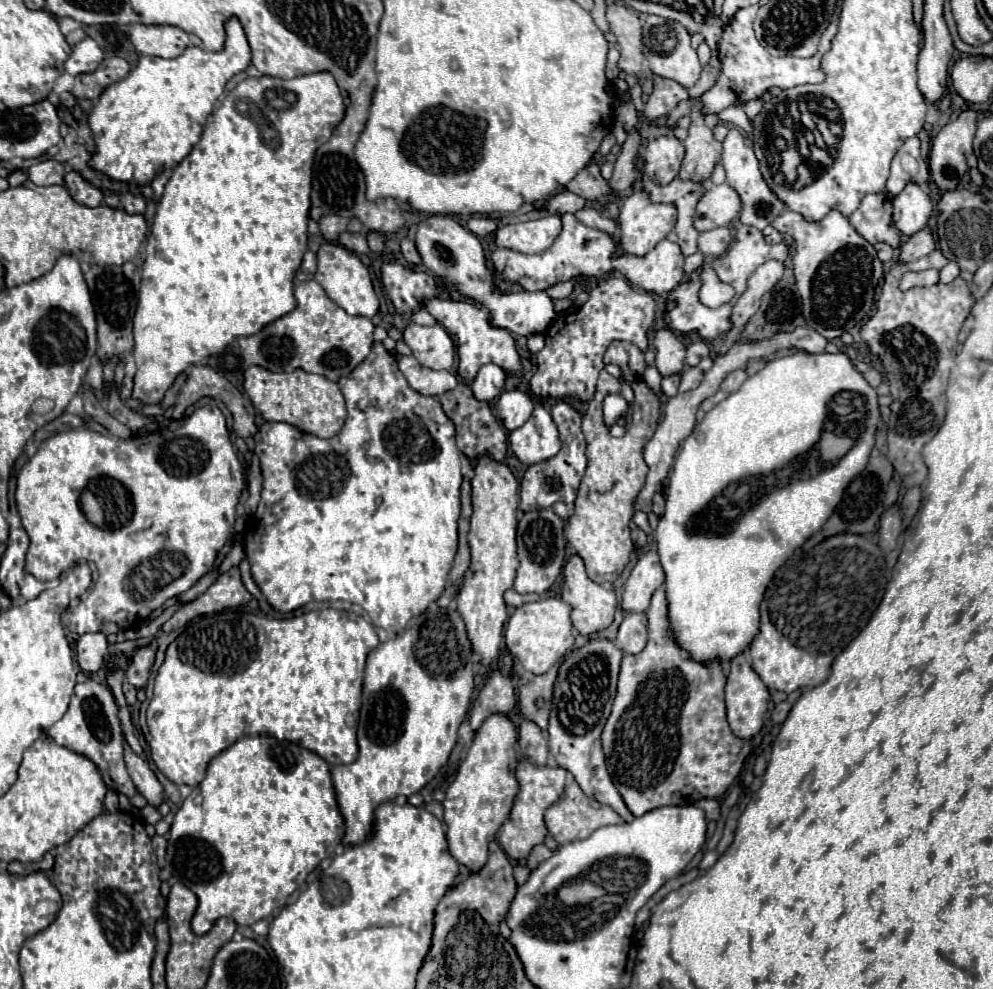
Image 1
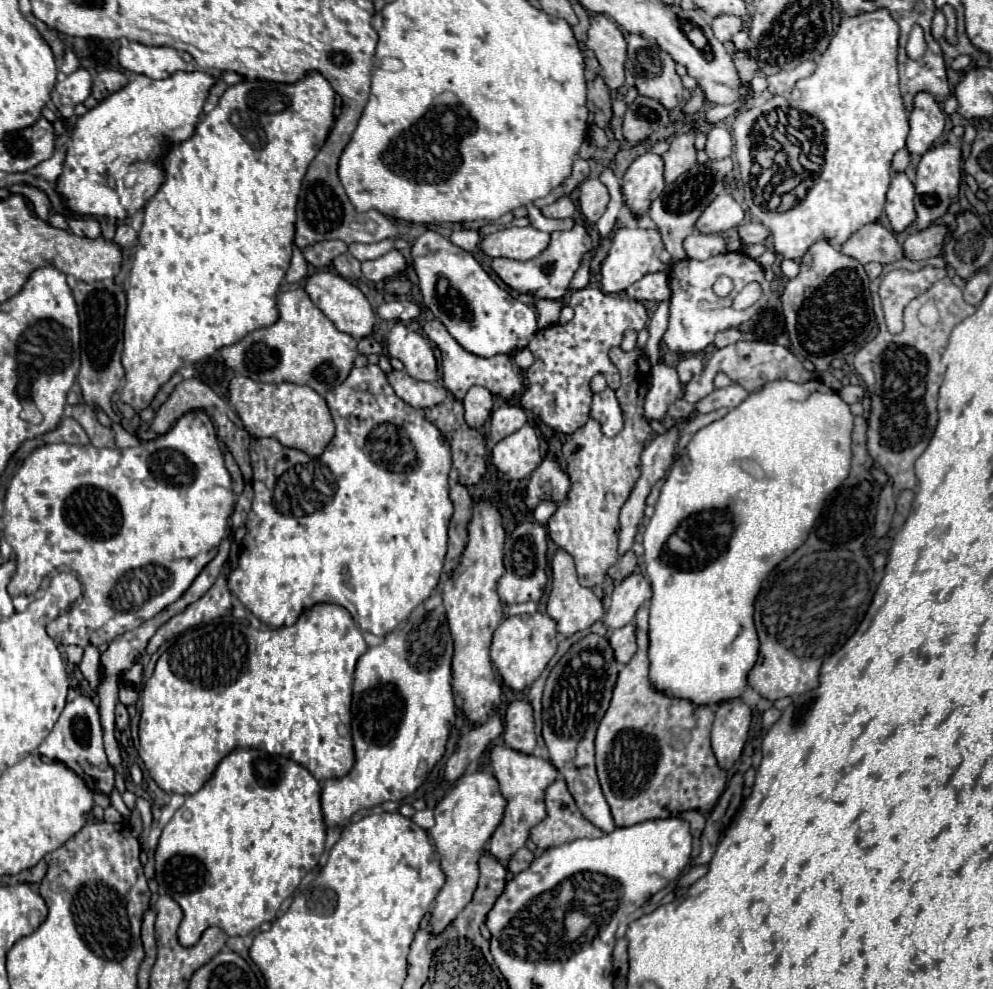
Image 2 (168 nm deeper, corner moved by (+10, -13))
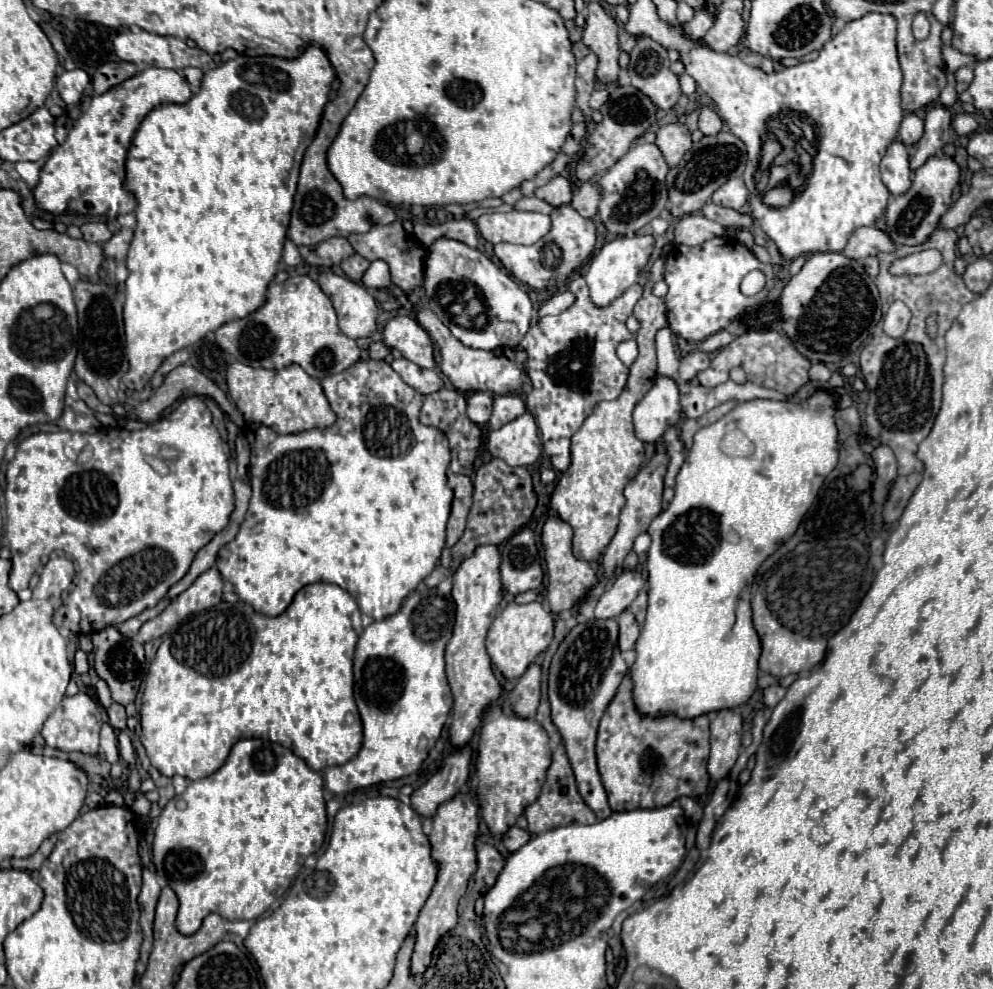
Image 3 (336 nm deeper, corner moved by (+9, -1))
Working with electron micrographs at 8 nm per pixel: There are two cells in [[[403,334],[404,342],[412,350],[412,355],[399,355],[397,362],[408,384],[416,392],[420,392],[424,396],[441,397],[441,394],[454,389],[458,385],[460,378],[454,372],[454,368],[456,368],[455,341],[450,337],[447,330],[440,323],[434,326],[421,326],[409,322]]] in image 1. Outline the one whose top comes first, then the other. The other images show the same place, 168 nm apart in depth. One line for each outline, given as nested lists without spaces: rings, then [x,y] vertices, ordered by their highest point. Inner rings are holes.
[[[409,322],[403,334],[404,342],[420,365],[436,371],[456,368],[455,341],[440,323],[421,326]]]
[[[414,355],[397,357],[398,367],[406,377],[408,384],[424,394],[424,396],[441,397],[441,394],[448,393],[454,389],[460,381],[454,370],[432,370],[420,365]]]

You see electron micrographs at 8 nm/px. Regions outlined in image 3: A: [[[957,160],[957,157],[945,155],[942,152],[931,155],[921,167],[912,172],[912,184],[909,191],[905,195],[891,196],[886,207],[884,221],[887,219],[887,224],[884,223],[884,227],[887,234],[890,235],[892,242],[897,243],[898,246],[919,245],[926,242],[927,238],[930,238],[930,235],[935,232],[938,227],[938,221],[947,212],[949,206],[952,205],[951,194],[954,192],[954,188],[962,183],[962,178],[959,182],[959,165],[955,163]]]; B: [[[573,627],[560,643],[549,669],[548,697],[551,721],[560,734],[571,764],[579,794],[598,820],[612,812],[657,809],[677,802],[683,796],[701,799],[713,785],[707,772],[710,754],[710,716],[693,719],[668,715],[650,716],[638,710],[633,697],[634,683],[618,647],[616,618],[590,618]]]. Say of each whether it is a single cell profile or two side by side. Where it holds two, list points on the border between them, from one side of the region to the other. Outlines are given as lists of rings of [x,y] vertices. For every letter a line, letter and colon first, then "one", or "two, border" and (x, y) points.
A: one
B: two, border (627, 671), (620, 680), (616, 692), (604, 708), (594, 740), (598, 773), (612, 811)

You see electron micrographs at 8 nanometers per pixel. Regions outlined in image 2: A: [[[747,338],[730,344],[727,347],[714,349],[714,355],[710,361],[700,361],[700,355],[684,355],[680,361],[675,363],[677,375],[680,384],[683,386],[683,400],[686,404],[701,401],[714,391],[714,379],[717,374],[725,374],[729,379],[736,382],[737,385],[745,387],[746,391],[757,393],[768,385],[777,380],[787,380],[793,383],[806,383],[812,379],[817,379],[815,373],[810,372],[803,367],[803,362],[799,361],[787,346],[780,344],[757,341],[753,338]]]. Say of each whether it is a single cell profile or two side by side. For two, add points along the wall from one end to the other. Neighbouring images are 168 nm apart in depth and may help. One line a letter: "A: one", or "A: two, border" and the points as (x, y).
A: two, border (706, 361), (701, 373), (696, 374), (683, 386)

